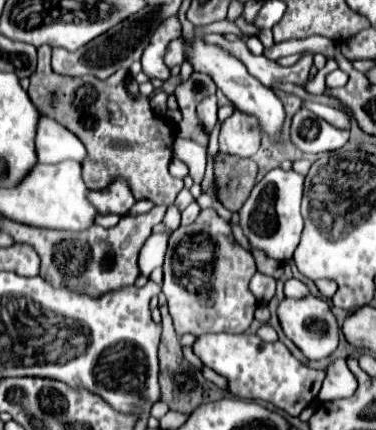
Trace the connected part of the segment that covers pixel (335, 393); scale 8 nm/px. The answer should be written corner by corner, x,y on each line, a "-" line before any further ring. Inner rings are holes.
337,359
327,367
327,377
319,391
319,401
335,401
353,397
357,391
357,379
345,365
345,359

